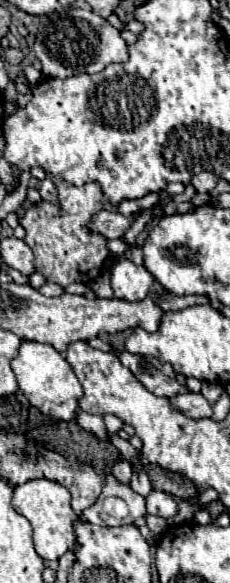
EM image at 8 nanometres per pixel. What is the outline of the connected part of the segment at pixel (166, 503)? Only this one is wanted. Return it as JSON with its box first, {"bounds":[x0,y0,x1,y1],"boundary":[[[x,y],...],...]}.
{"bounds":[146,490,178,518],"boundary":[[[152,490],[146,496],[146,510],[148,510],[148,514],[156,514],[156,516],[162,516],[162,518],[170,518],[170,516],[176,514],[178,508],[176,508],[174,498],[170,498],[164,492]]]}

